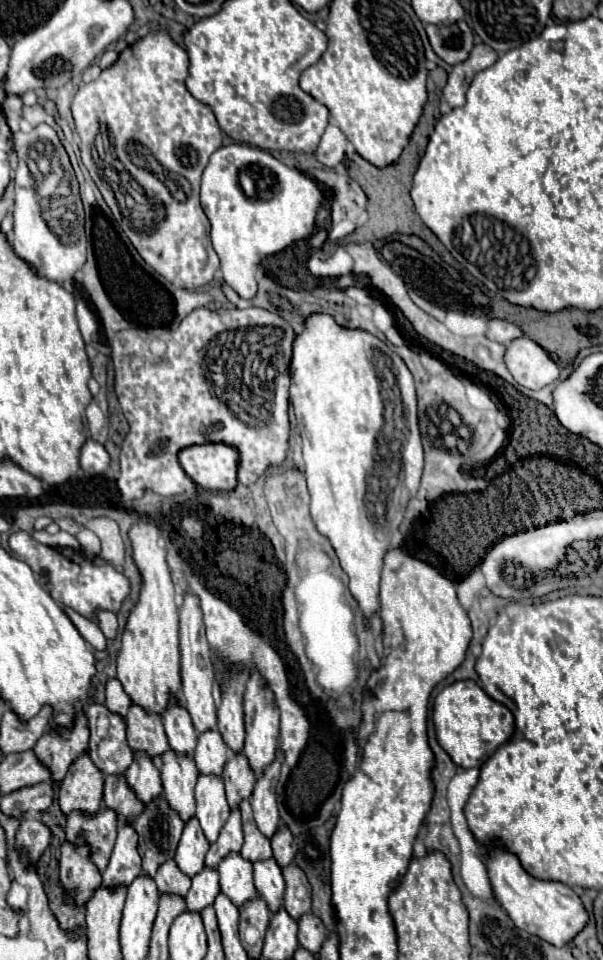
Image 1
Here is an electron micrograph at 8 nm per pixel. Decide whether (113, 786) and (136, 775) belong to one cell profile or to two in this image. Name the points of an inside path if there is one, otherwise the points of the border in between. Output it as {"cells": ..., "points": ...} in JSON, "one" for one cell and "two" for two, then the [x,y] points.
{"cells":"two","points":[[125,774],[128,785],[136,792],[138,799],[140,799],[140,801],[142,801],[142,803],[144,804]]}

